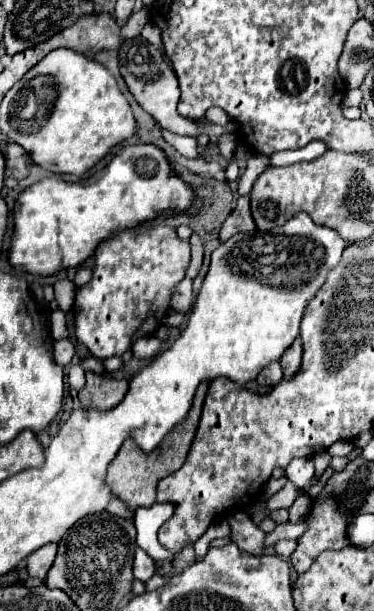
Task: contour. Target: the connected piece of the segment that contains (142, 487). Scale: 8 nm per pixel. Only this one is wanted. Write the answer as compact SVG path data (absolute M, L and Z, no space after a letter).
M201 383L197 393L195 393L195 399L193 399L193 407L187 415L187 419L179 425L175 425L167 437L161 441L159 449L155 453L141 453L141 449L137 449L137 445L133 441L125 441L125 445L121 447L121 451L117 453L117 457L113 459L113 463L109 465L109 471L107 471L107 483L109 483L109 489L113 491L113 495L117 499L121 499L129 511L135 511L139 505L153 505L155 503L155 489L157 489L157 483L159 479L171 475L173 471L177 471L185 459L187 459L187 453L193 445L193 439L195 439L195 433L197 433L197 427L199 427L199 417L201 417L201 409L203 409L203 399L205 399L205 393L207 393L207 387L209 383Z

